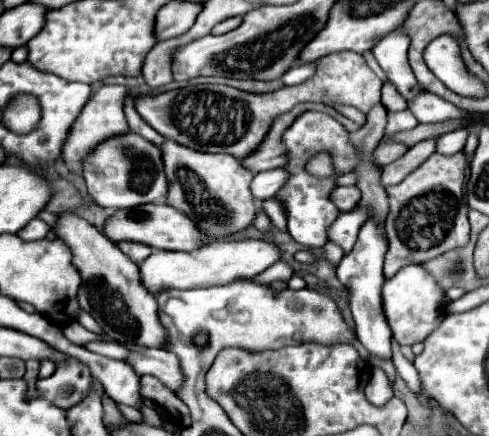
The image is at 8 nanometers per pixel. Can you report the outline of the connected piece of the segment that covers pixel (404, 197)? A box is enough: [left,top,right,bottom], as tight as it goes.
[384,152,468,274]

